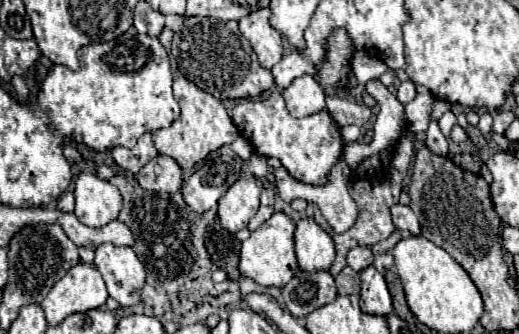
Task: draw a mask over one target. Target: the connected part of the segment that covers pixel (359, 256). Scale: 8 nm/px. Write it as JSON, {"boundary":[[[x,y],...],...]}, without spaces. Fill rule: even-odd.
{"boundary":[[[351,248],[349,254],[347,254],[347,264],[355,270],[355,272],[361,272],[363,268],[371,266],[373,264],[373,252],[369,248]]]}

